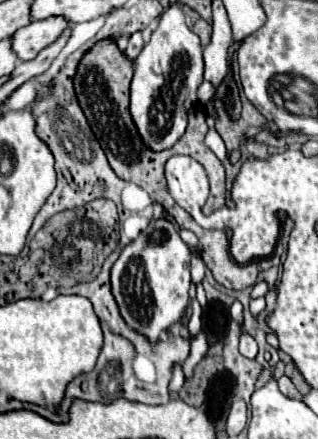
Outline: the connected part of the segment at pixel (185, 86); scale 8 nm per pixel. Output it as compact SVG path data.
M171 4L163 12L161 22L151 36L151 42L141 50L135 62L135 74L131 82L131 116L147 148L153 148L153 152L161 152L165 148L171 148L185 134L187 112L197 104L197 88L201 86L201 82L203 82L203 56L199 36L187 28L185 14L181 12L179 4L175 6Z

